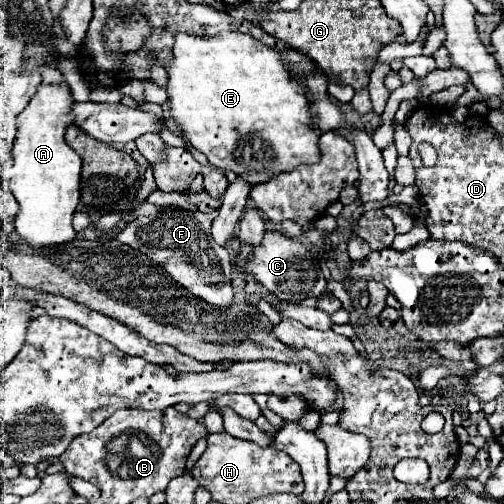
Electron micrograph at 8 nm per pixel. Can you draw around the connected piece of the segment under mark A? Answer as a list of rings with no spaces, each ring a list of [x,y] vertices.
[[[39,84],[27,108],[17,116],[17,138],[13,146],[15,164],[7,180],[21,206],[15,218],[15,230],[31,248],[57,246],[75,238],[71,218],[79,204],[83,160],[65,142],[65,130],[71,124],[71,106],[73,96],[69,86]]]

